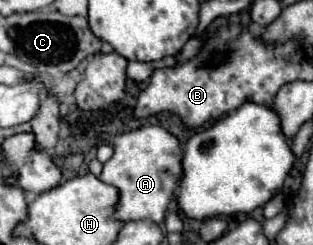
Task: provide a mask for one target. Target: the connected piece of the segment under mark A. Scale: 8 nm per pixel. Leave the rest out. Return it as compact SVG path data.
M143 125L135 131L115 137L113 157L103 165L103 173L99 177L101 181L115 185L121 193L113 219L121 221L151 219L155 223L161 223L175 195L175 189L183 177L181 161L183 149L179 145L179 139L161 125Z

